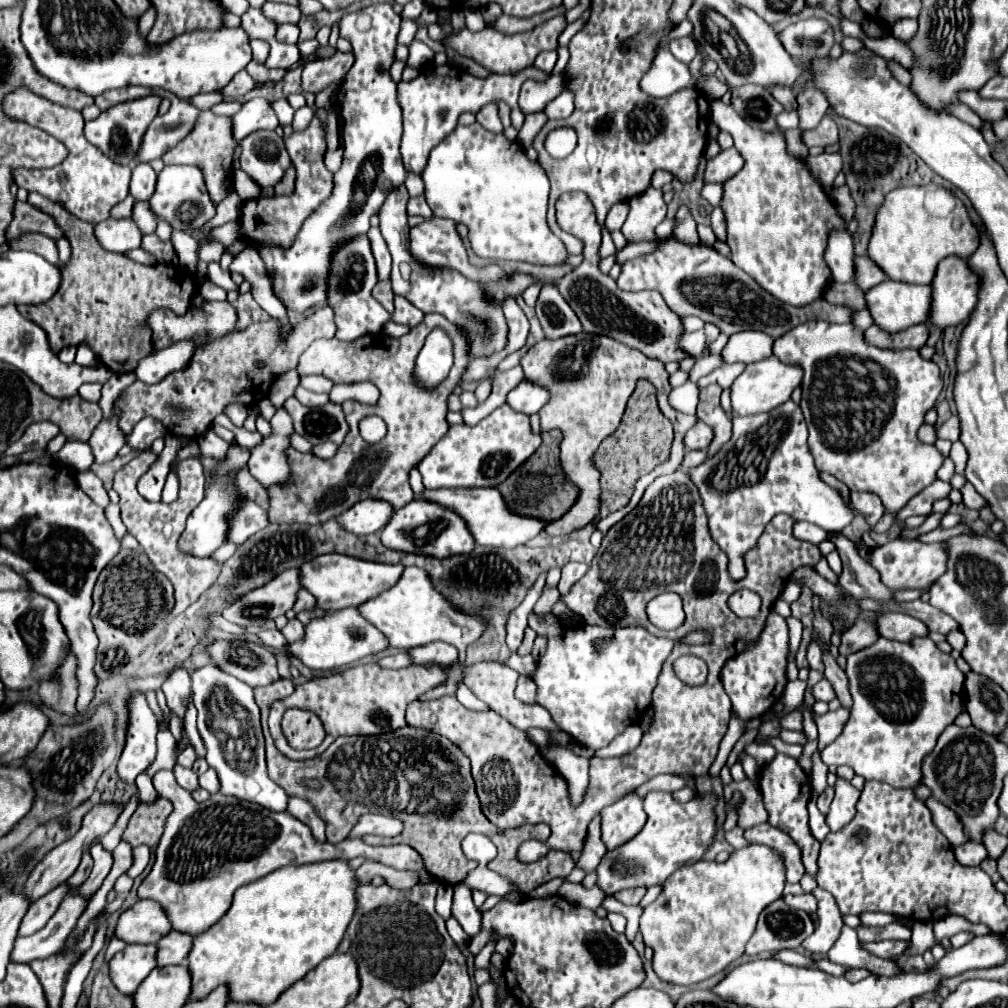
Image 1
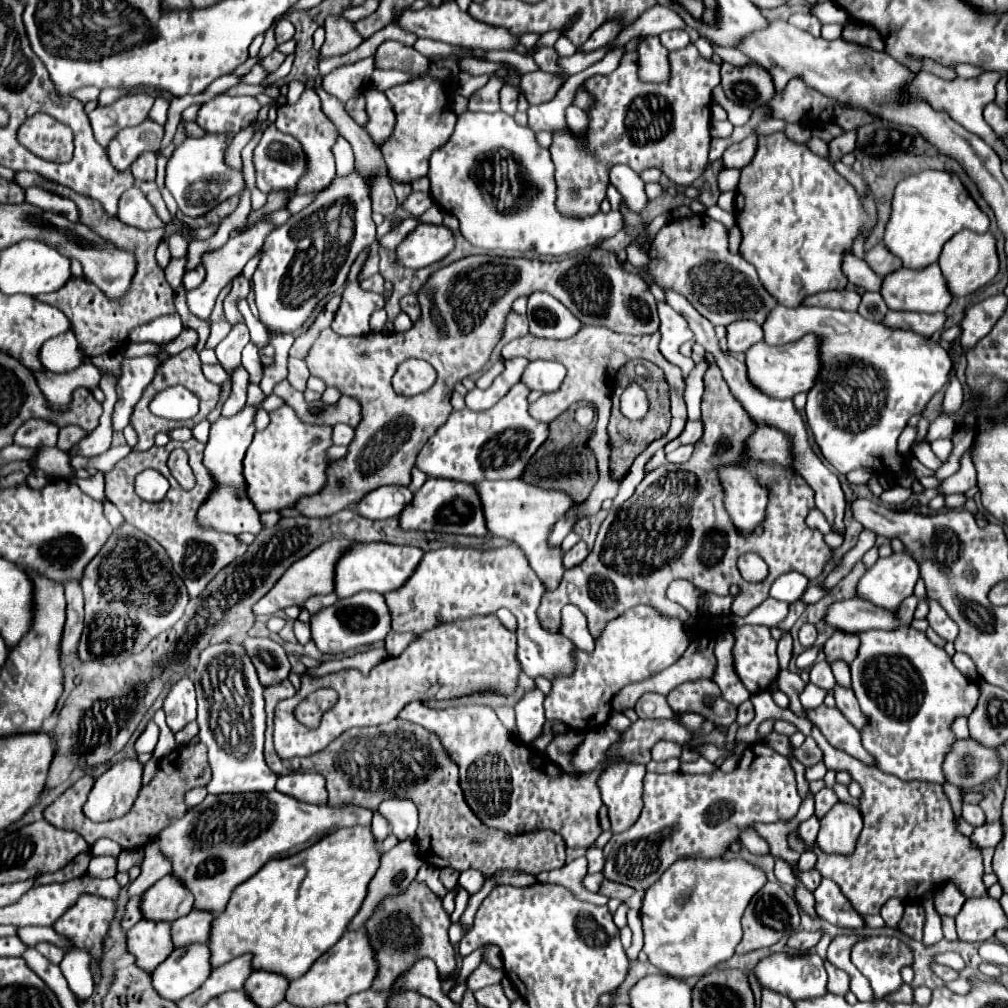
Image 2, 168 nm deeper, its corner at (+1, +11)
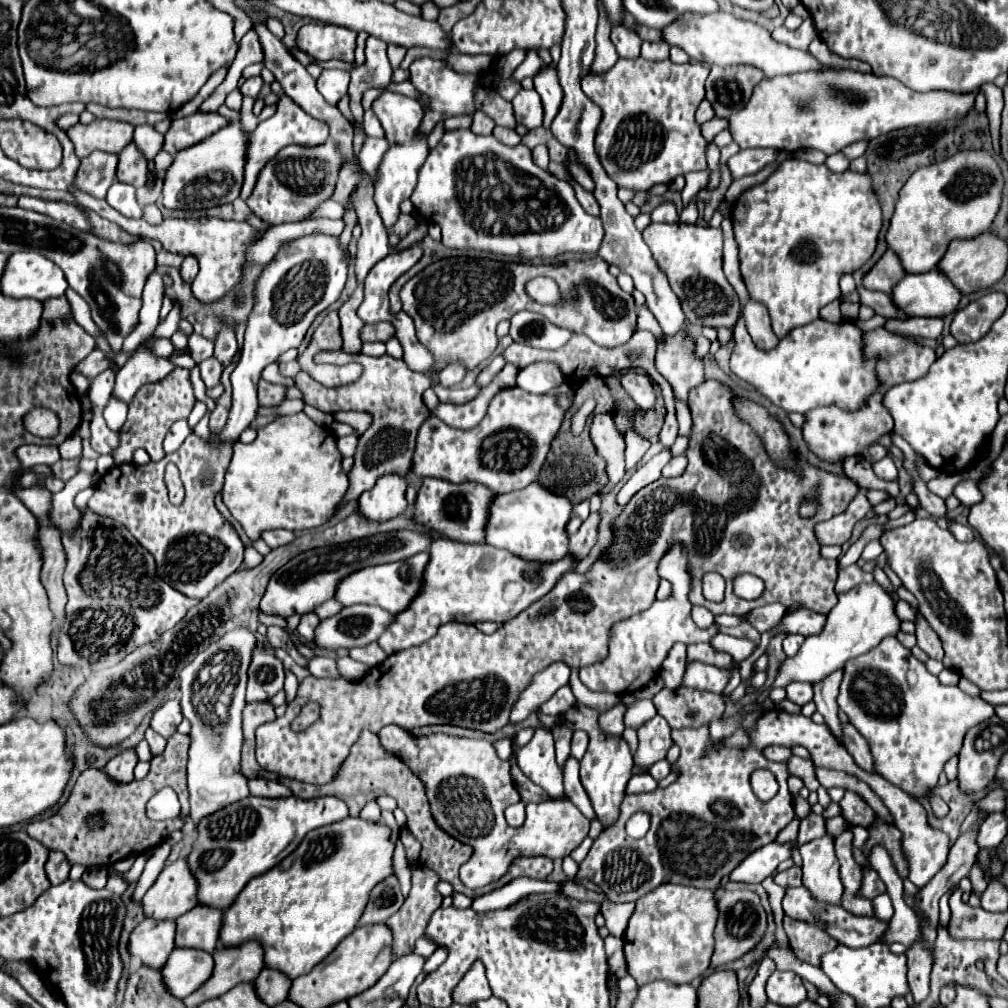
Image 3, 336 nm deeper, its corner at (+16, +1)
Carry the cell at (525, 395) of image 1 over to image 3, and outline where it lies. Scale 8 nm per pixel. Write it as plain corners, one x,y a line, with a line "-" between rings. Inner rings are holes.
532,363
520,369
516,385
530,393
548,393
566,383
566,375
556,363

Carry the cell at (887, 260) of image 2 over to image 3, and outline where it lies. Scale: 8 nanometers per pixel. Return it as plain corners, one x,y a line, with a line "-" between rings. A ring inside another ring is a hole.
888,249
884,253
884,257
874,265
874,269
864,277
864,287
868,287
870,291
884,291
884,293
892,293
892,287
906,275
898,255

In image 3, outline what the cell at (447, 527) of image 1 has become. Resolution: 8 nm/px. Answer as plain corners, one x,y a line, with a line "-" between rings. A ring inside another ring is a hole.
424,479
416,497
416,523
432,529
448,539
462,543
484,543
484,523
488,523
488,503
492,493
480,483
448,483
444,479

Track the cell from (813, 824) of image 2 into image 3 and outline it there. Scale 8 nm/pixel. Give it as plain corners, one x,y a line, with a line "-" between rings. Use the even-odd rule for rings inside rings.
768,843
748,855
730,875
730,881
740,881
740,883
762,883
766,877
772,875
772,871
786,859
790,859
790,849
796,843

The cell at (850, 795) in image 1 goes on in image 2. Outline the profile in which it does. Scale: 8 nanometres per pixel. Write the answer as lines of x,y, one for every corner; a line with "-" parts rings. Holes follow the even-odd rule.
837,801
833,809
821,819
821,831
817,843
825,853
849,855
855,849
855,841
861,833
863,821
855,805

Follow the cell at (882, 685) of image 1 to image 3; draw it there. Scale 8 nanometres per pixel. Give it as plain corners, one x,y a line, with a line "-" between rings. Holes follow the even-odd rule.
896,637
882,639
882,643
868,651
868,655
860,655
846,663
838,705
870,743
876,771
892,785
902,787
914,797
924,797
926,791
934,789
946,761
960,753
966,731
994,715
994,707
980,697
970,697
958,687
944,687
938,677
930,675
924,663
920,663

